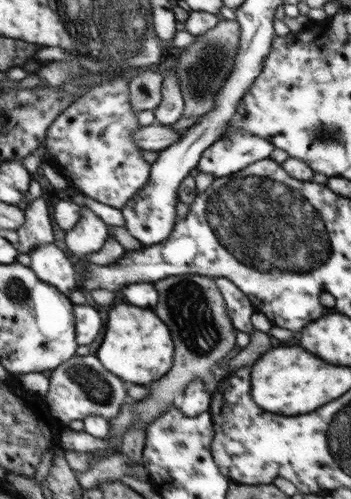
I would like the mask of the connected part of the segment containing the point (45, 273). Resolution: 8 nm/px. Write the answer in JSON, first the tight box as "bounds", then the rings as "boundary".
{"bounds":[29,243,78,296],"boundary":[[[53,243],[38,245],[29,255],[30,265],[35,273],[49,285],[60,290],[60,293],[64,293],[64,296],[70,296],[78,289],[74,265],[58,246]]]}

